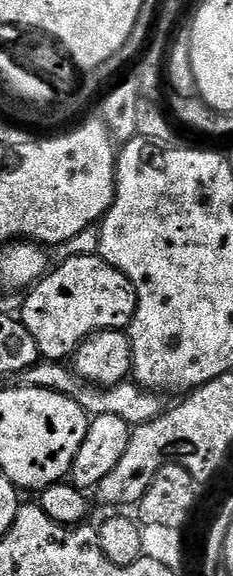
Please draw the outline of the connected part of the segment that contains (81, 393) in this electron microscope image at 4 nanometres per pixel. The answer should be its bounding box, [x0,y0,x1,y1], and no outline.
[21,360,165,427]

